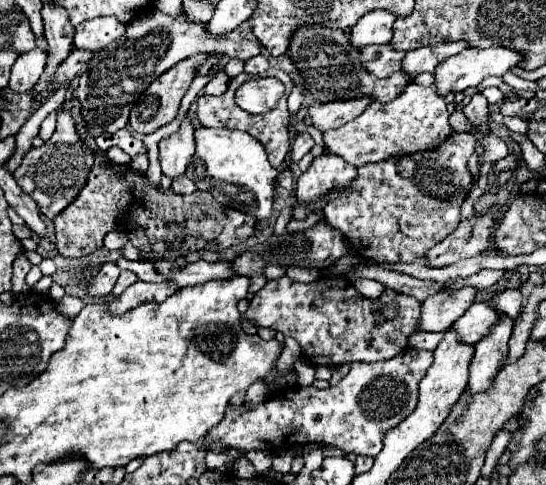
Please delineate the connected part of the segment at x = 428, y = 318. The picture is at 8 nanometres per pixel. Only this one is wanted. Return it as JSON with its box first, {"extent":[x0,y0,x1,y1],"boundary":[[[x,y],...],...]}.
{"extent":[419,286,477,332],"boundary":[[[463,286],[457,290],[443,288],[429,296],[421,304],[421,322],[419,328],[427,332],[445,332],[453,326],[453,322],[463,316],[463,312],[471,306],[477,296],[477,288]]]}

